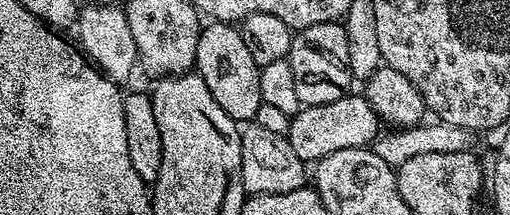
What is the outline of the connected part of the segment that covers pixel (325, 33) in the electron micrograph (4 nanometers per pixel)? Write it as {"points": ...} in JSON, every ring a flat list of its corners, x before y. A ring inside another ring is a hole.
{"points":[[340,21,311,24,311,28,296,31,287,60,291,64,291,80,295,84,295,96,299,96,302,106,331,104,331,100,339,100,343,95,350,93,352,86,349,85,354,85,355,79,348,66,347,36,345,27]]}

